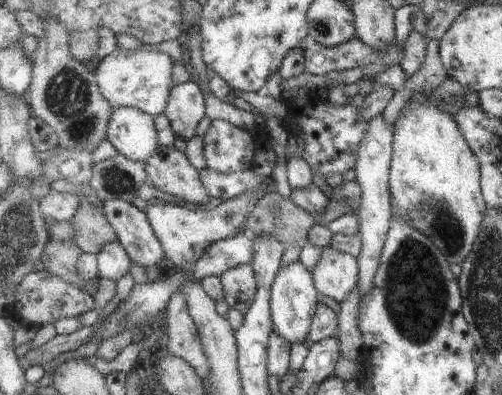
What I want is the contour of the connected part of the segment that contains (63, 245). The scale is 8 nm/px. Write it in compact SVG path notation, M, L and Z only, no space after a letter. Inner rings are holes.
M50 240L41 257L44 270L52 272L64 281L82 287L90 281L83 280L77 272L77 260L83 254L79 245L74 240Z

